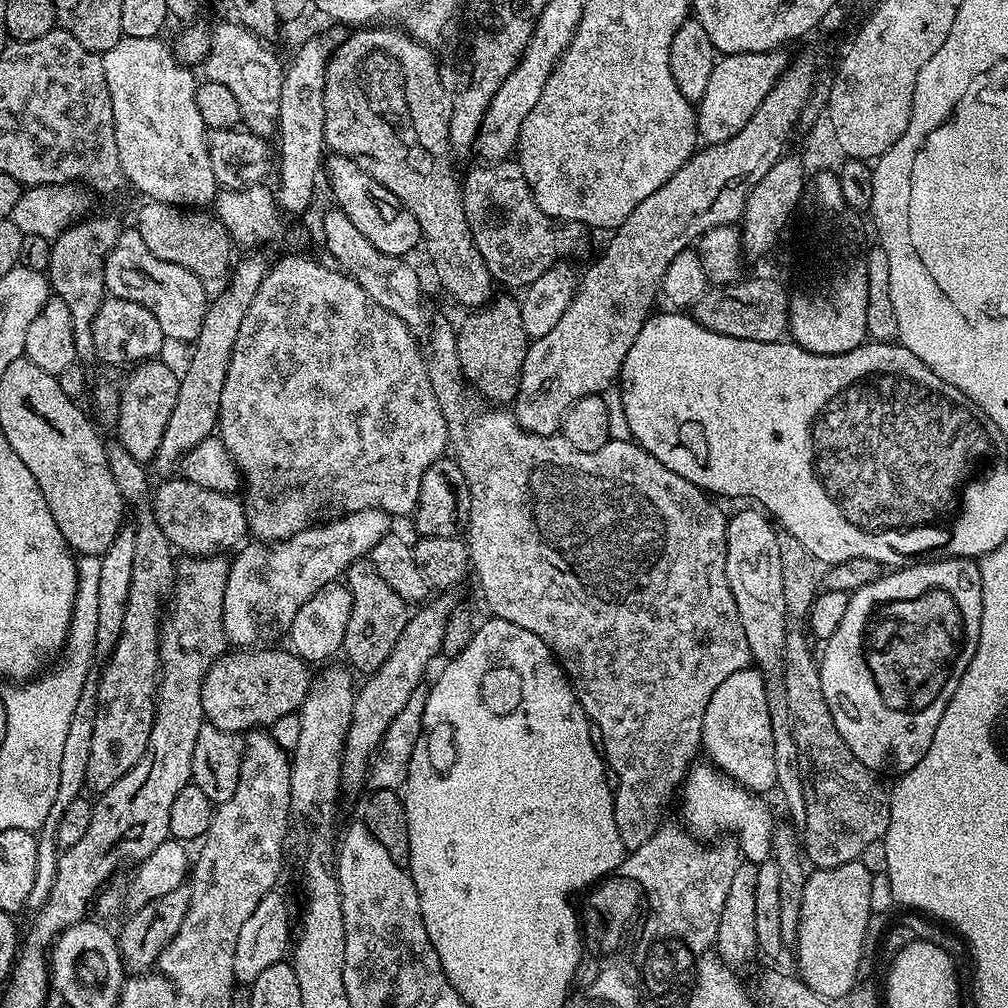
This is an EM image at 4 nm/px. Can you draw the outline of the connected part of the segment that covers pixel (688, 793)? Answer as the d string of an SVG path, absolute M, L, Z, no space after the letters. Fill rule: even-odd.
M693 763L682 785L685 820L683 823L688 831L703 836L702 834L714 834L727 827L736 835L735 843L745 861L760 864L763 860L769 859L772 854L774 819L772 820L772 812L764 801L767 799L748 788L743 788L737 780L731 780L715 764L700 763Z

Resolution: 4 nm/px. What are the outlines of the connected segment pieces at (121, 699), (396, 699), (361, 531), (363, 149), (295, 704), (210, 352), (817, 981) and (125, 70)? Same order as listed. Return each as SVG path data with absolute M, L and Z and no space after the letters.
M115 436L104 440L107 462L110 463L111 474L118 485L118 490L125 499L125 503L132 509L136 521L134 527L134 578L130 578L130 598L126 602L126 619L122 622L122 634L114 646L112 655L107 657L104 673L98 676L96 689L96 721L94 722L94 742L90 746L90 766L88 767L88 784L97 788L97 793L102 794L122 774L126 774L142 758L146 746L150 742L150 730L156 717L156 686L160 679L160 629L162 627L162 613L166 608L166 601L176 582L177 557L174 547L162 532L162 527L155 521L152 512L152 483L148 480L149 473L145 465L134 458L132 454Z
M452 594L437 596L440 596L437 600L435 598L429 599L423 607L416 610L421 610L421 612L413 611L409 615L406 630L402 630L402 638L398 638L398 642L394 642L394 650L390 650L390 658L386 658L386 662L382 662L382 666L378 666L378 670L365 679L368 681L364 685L359 685L356 701L354 702L354 714L350 718L350 730L346 734L346 742L344 743L344 755L340 758L340 779L347 791L349 788L350 791L356 792L363 784L366 784L370 776L370 765L376 755L376 749L380 747L390 722L394 722L394 718L398 714L402 714L402 706L406 706L406 702L410 702L410 694L414 694L416 687L425 683L426 677L424 675L427 674L432 659L441 655L442 634L446 632L446 622L457 604Z
M363 508L357 512L349 512L341 515L341 520L332 520L329 524L320 524L303 528L298 534L294 534L288 540L277 540L272 543L264 542L250 542L245 543L243 547L235 553L236 557L231 557L228 566L228 581L226 582L226 598L224 599L224 629L228 635L228 643L232 646L252 646L257 643L256 639L267 630L268 624L284 624L284 626L291 625L294 614L298 614L298 610L304 605L307 600L314 598L314 594L318 594L318 590L322 590L322 586L327 584L335 584L347 573L348 567L354 562L365 559L373 550L374 546L378 546L378 542L382 542L384 536L389 535L391 524L394 524L393 517L389 516L387 512L382 511L380 508Z
M364 26L359 30L353 31L344 42L340 46L336 48L336 52L333 53L332 59L328 61L328 69L325 72L325 136L324 142L325 145L335 155L345 156L346 158L350 158L359 168L362 170L366 170L366 174L370 174L370 178L374 178L374 182L378 182L382 186L386 186L386 190L390 190L390 194L394 194L394 198L398 198L402 202L402 206L406 206L406 210L410 210L410 214L414 214L414 218L418 218L418 226L420 227L420 234L422 237L423 247L426 249L428 247L428 256L432 259L432 268L436 271L436 280L438 283L444 287L444 292L448 296L453 296L454 299L457 300L460 304L465 304L468 307L468 310L475 310L478 308L484 307L485 304L489 303L493 299L494 291L492 292L492 288L494 289L494 281L492 279L492 275L490 274L490 270L486 270L486 262L482 262L482 254L478 254L478 246L474 246L474 234L470 234L470 222L466 222L466 210L464 209L464 197L462 195L462 184L459 179L455 180L452 177L452 160L454 161L454 153L452 147L448 144L448 139L450 138L450 114L452 113L452 97L450 95L449 89L446 87L445 81L444 84L440 81L440 72L436 69L436 60L434 57L433 51L424 44L418 43L413 36L409 36L407 32L403 30L397 30L392 26Z
M260 648L255 650L229 650L215 660L212 669L206 674L202 682L202 710L207 723L218 726L218 730L247 733L249 730L260 730L265 726L271 726L291 712L299 713L304 705L308 691L312 689L314 676L308 673L309 665L301 660L295 652L280 648Z
M250 252L242 260L235 261L231 267L228 286L218 297L209 301L206 318L199 328L198 338L193 341L192 356L181 375L178 402L174 402L174 410L170 414L170 422L162 434L162 442L156 451L156 459L151 461L150 468L157 472L160 478L168 478L180 467L180 460L202 438L213 435L220 422L220 403L222 402L222 386L225 385L229 362L232 357L234 342L237 341L237 332L241 329L242 319L249 309L254 295L257 294L262 278L268 272L270 260L262 252Z
M855 860L842 866L815 869L804 881L802 918L798 922L794 955L800 967L799 979L825 1000L843 1001L861 979L864 939L868 936L868 923L874 919L870 906L873 875L864 864Z
M121 35L119 42L109 52L103 53L103 58L106 86L110 90L114 110L118 162L124 171L125 181L133 184L149 201L181 206L211 205L218 194L218 185L208 149L210 132L204 127L202 114L198 112L198 80L192 77L193 69L177 60L173 45L167 44L160 36L130 38Z

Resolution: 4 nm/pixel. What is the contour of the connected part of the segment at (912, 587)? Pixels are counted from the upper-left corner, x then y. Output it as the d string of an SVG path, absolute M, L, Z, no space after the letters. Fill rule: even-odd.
M972 558L926 560L923 564L909 564L907 568L897 568L883 574L876 581L863 585L849 595L842 626L838 626L838 630L834 630L832 637L823 645L824 657L821 655L818 663L822 678L822 694L826 694L826 706L830 706L830 714L834 714L834 726L838 726L838 734L842 734L846 746L850 746L854 758L858 758L862 766L877 774L903 774L918 766L918 762L922 762L926 750L930 750L934 730L938 730L938 722L942 722L942 714L946 714L946 706L950 698L954 698L954 690L958 690L958 682L962 682L962 674L966 674L966 666L970 666L978 650L981 626L982 578L979 563Z

